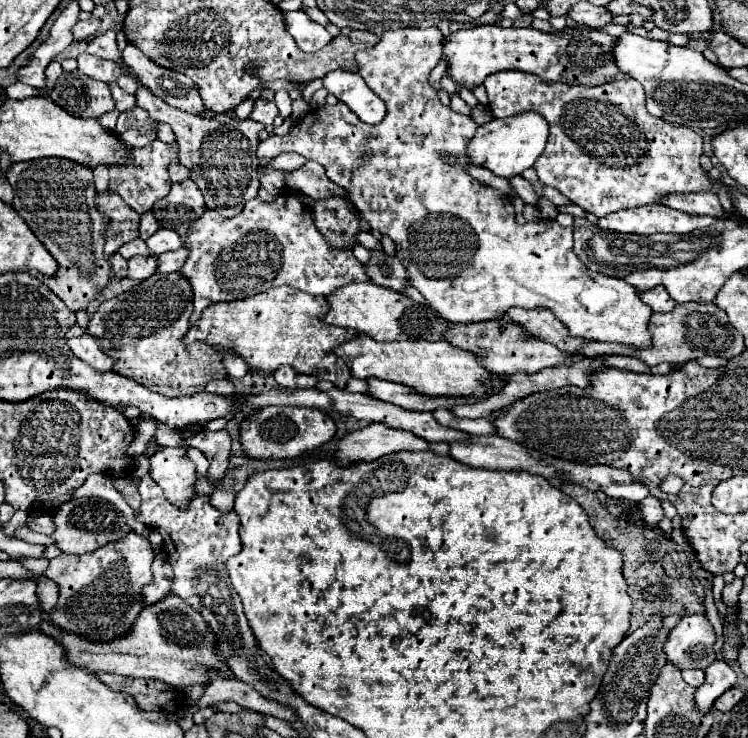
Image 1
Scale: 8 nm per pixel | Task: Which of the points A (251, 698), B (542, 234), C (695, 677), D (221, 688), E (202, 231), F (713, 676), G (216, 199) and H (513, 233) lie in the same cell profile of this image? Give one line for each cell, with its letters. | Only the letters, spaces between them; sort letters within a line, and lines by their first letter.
A D
B H
C
E
F
G

